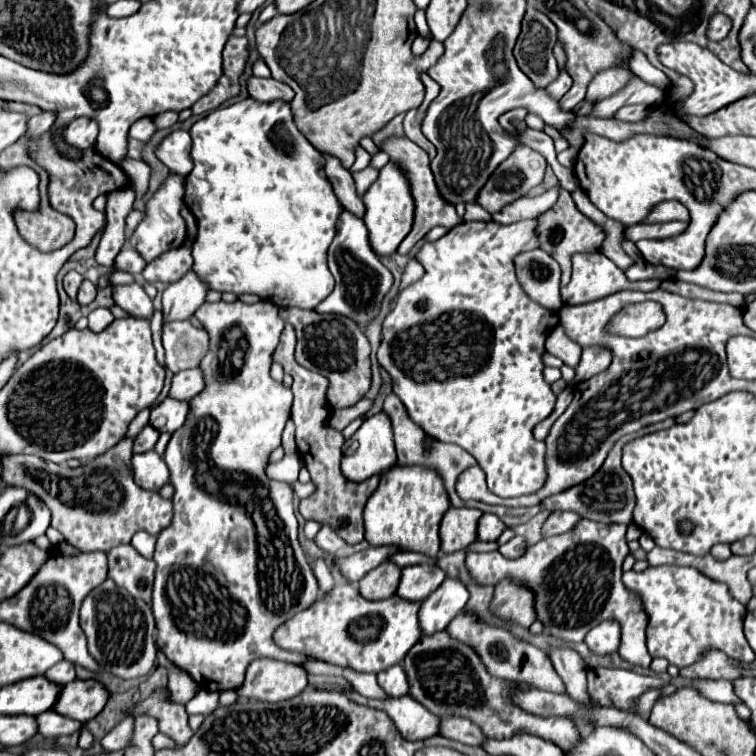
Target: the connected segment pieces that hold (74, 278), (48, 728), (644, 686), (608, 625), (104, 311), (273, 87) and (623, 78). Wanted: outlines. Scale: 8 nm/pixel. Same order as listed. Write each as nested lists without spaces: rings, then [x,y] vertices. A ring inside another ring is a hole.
[[[67,272],[65,274],[65,278],[63,278],[63,288],[65,288],[65,292],[67,292],[67,296],[73,300],[75,296],[77,296],[77,290],[79,290],[79,284],[81,284],[81,280],[83,280],[83,276],[79,274],[79,272]]]
[[[47,710],[37,716],[37,732],[45,738],[59,738],[63,734],[73,734],[79,728],[81,728],[81,722],[73,722],[69,718],[63,718],[53,710]]]
[[[589,668],[587,690],[599,706],[613,706],[627,710],[633,706],[637,694],[651,688],[661,688],[663,680],[653,676],[641,676],[623,668]]]
[[[601,622],[585,636],[585,644],[597,656],[617,652],[617,648],[619,648],[619,624],[617,622]]]
[[[95,308],[91,314],[87,316],[88,328],[91,328],[93,332],[101,332],[103,328],[107,328],[113,320],[115,320],[113,314],[109,308]]]
[[[257,76],[249,78],[247,90],[249,90],[249,96],[259,102],[273,102],[277,98],[291,102],[293,94],[295,94],[287,84],[283,84],[275,78],[257,78]]]
[[[621,62],[617,66],[601,70],[599,74],[595,74],[595,78],[591,80],[591,84],[587,88],[587,100],[597,104],[597,102],[617,94],[619,90],[623,90],[623,86],[627,86],[631,80],[633,80],[633,74]]]

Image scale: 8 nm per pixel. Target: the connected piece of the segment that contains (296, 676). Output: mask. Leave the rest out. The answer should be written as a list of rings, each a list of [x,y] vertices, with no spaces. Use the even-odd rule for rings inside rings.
[[[263,658],[247,668],[245,682],[237,688],[237,696],[261,702],[281,702],[301,694],[305,686],[307,672],[299,664]]]

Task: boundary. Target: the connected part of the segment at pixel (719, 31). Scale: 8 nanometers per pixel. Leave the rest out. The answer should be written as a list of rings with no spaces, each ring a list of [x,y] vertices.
[[[713,14],[707,26],[707,38],[713,42],[721,42],[731,32],[731,18],[725,14]]]

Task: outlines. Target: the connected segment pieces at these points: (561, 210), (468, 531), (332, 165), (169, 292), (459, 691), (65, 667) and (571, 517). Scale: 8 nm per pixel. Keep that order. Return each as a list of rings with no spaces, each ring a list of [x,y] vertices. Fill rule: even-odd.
[[[561,192],[559,200],[547,212],[539,214],[535,222],[537,222],[535,236],[539,240],[539,246],[547,254],[551,254],[561,266],[561,284],[567,284],[571,278],[571,256],[575,252],[599,252],[605,240],[605,230],[599,224],[595,224],[591,218],[587,218],[583,212],[579,212],[571,194],[567,192]]]
[[[449,508],[441,520],[441,552],[465,550],[477,538],[477,520],[483,512],[475,508]]]
[[[321,152],[323,158],[325,158],[325,172],[327,172],[327,178],[331,180],[333,184],[333,190],[335,190],[335,196],[339,198],[339,202],[351,210],[353,214],[357,214],[359,218],[363,218],[363,202],[361,198],[355,194],[355,182],[353,182],[353,176],[349,174],[347,168],[343,168],[343,164],[339,162],[339,158],[327,154],[327,152]]]
[[[191,270],[181,280],[169,284],[163,292],[163,322],[191,318],[205,302],[205,292],[207,288],[191,274]]]
[[[445,630],[433,636],[421,636],[421,640],[407,652],[403,668],[407,670],[409,678],[409,694],[437,718],[445,716],[469,718],[483,730],[483,734],[497,740],[511,738],[525,730],[529,734],[535,734],[557,744],[563,752],[571,750],[575,744],[581,742],[581,734],[573,718],[569,716],[541,718],[519,708],[511,696],[515,694],[515,690],[521,688],[521,684],[491,676],[475,648],[467,646],[461,640],[455,640]]]
[[[61,660],[59,664],[55,664],[53,668],[49,668],[45,672],[45,678],[49,682],[55,682],[59,686],[65,686],[67,682],[73,682],[75,680],[75,666],[71,662],[67,662],[67,660]]]
[[[551,512],[549,518],[543,524],[543,534],[545,536],[553,536],[553,534],[563,534],[567,530],[571,530],[571,526],[575,526],[575,522],[581,516],[575,512]]]

